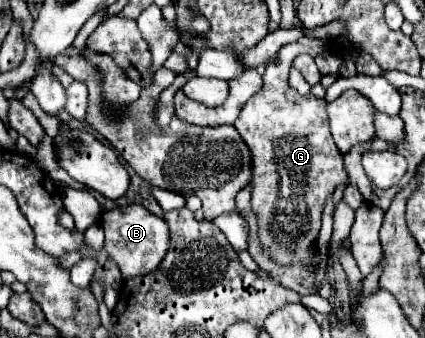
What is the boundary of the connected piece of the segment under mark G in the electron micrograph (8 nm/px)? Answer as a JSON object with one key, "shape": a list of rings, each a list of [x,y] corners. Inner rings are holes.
{"shape":[[[300,38],[300,42],[283,45],[278,50],[278,62],[272,66],[266,66],[264,70],[264,86],[260,92],[256,92],[250,102],[242,108],[242,114],[234,122],[234,128],[246,142],[252,154],[252,210],[258,218],[258,238],[262,244],[262,250],[268,258],[272,258],[280,266],[290,266],[294,262],[310,264],[312,258],[312,246],[316,246],[320,226],[322,226],[322,212],[324,204],[330,198],[330,194],[338,186],[348,184],[348,174],[344,170],[342,154],[336,148],[330,128],[328,128],[328,114],[326,114],[326,100],[320,100],[312,94],[302,96],[294,88],[288,86],[288,70],[292,61],[298,54],[309,54],[313,58],[324,53],[324,42],[312,40],[312,38]]]}

